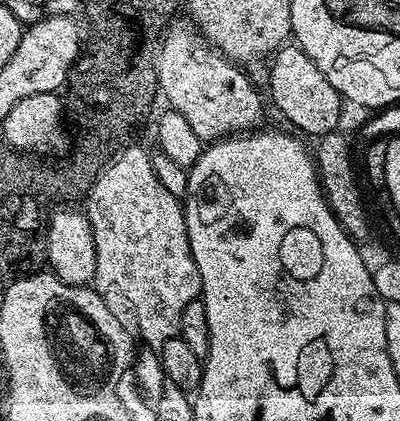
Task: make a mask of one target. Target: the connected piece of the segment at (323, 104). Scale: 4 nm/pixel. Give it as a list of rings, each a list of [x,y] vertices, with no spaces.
[[[299,46],[288,47],[281,47],[270,60],[272,73],[268,76],[268,88],[272,91],[272,100],[277,110],[293,124],[293,129],[301,128],[305,137],[319,138],[327,132],[337,131],[341,127],[340,93],[334,86],[330,86],[326,74],[318,70],[318,66]]]

